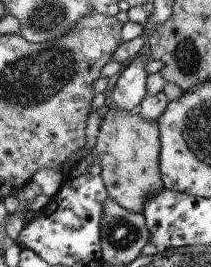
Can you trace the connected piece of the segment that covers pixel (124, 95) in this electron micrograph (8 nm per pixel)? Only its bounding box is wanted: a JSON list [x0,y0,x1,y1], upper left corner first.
[108,55,151,110]

